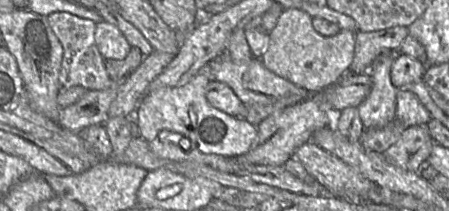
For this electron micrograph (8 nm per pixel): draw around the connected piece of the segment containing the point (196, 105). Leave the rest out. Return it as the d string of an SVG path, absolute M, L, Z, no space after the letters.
M208 64L184 86L162 87L146 92L135 109L140 135L150 142L167 131L189 139L191 148L204 154L234 157L247 153L256 140L257 128L245 119L231 116L210 105L206 98L210 80Z

